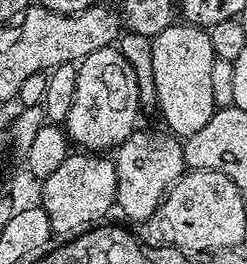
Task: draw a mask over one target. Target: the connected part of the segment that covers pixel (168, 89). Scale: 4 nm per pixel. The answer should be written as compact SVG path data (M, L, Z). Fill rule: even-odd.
M174 24L156 34L151 41L151 59L157 93L156 109L161 109L166 122L164 125L174 135L187 139L199 132L199 128L203 128L207 120L211 120L215 109L211 96L211 64L214 59L211 40L200 26Z

